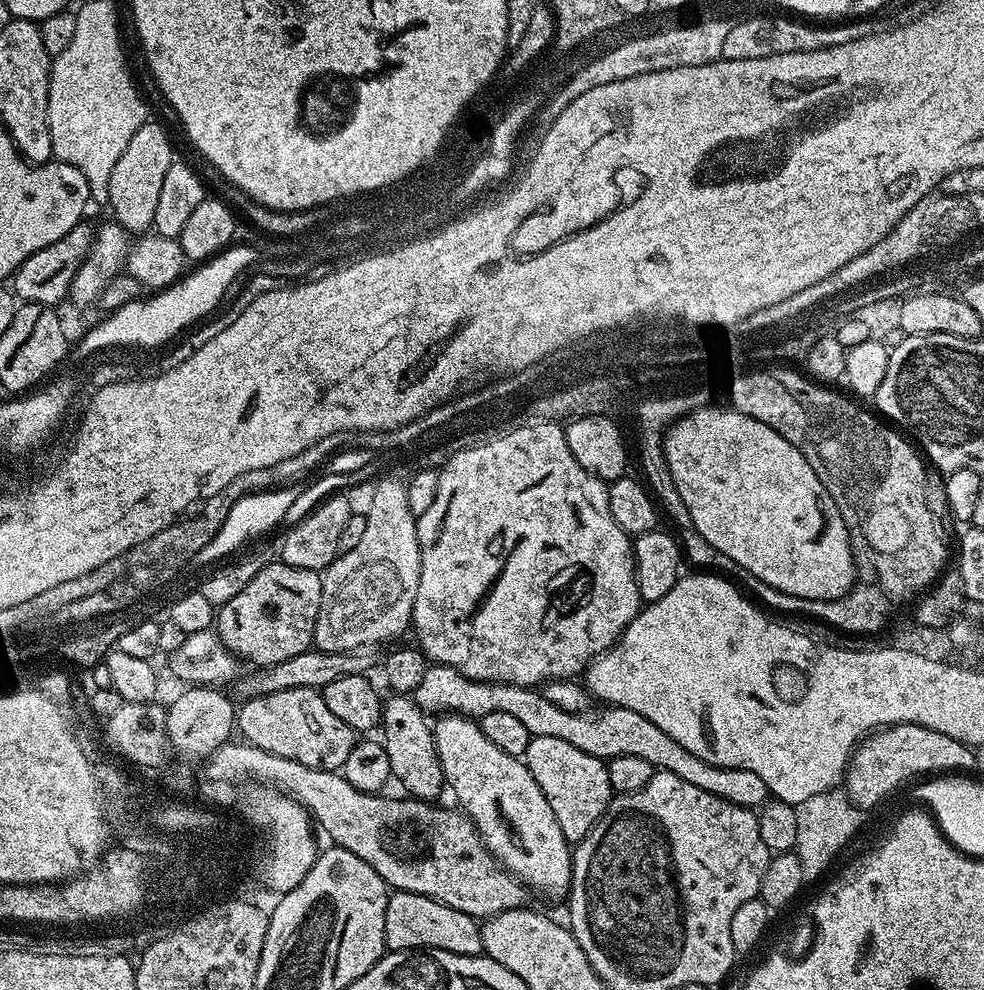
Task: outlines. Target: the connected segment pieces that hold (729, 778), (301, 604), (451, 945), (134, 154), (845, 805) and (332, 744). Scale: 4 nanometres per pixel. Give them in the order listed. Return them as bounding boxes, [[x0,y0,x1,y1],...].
[[410,663,770,810],[216,562,322,667],[384,891,484,956],[107,122,174,234],[793,788,865,881],[234,688,358,772]]

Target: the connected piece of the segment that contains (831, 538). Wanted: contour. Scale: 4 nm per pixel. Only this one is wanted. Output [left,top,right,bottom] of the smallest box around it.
[664,406,856,600]

